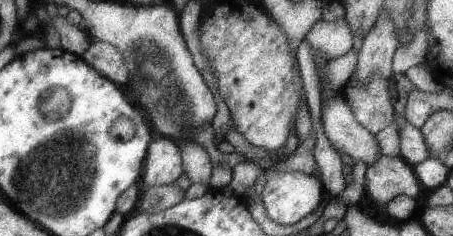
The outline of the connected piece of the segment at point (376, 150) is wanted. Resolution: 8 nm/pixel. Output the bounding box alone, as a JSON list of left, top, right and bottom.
[322,92,381,167]

